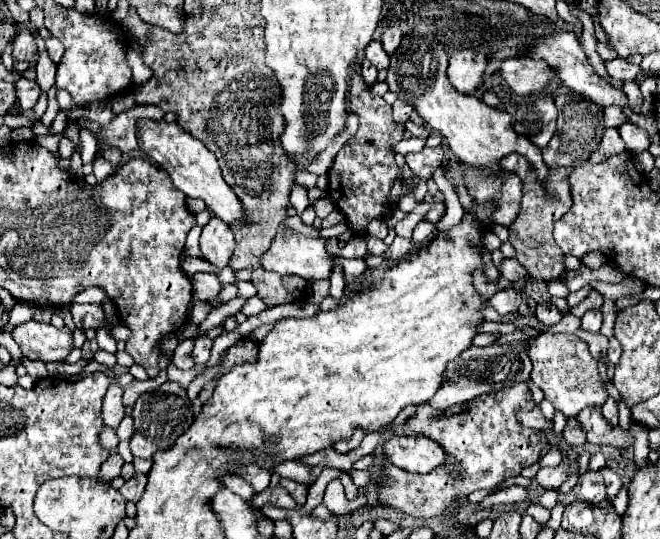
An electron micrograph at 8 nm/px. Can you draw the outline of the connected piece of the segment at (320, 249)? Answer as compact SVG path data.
M288 216L280 230L276 232L276 238L272 240L268 252L262 256L262 268L278 274L296 274L304 280L328 280L332 274L334 258L326 250L326 240L320 236L320 228L308 226L300 220L300 216Z

